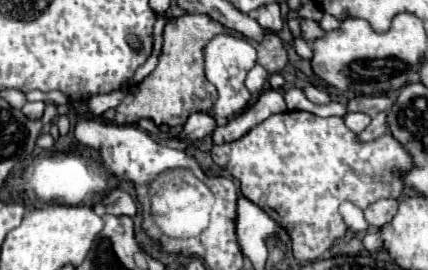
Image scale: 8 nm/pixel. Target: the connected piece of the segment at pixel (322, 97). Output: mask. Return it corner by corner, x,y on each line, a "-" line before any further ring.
312,84
304,88
304,94
306,94
306,98
308,98
310,102
314,102
314,104
330,104
328,92
326,92
326,90
320,90
320,88
312,86

